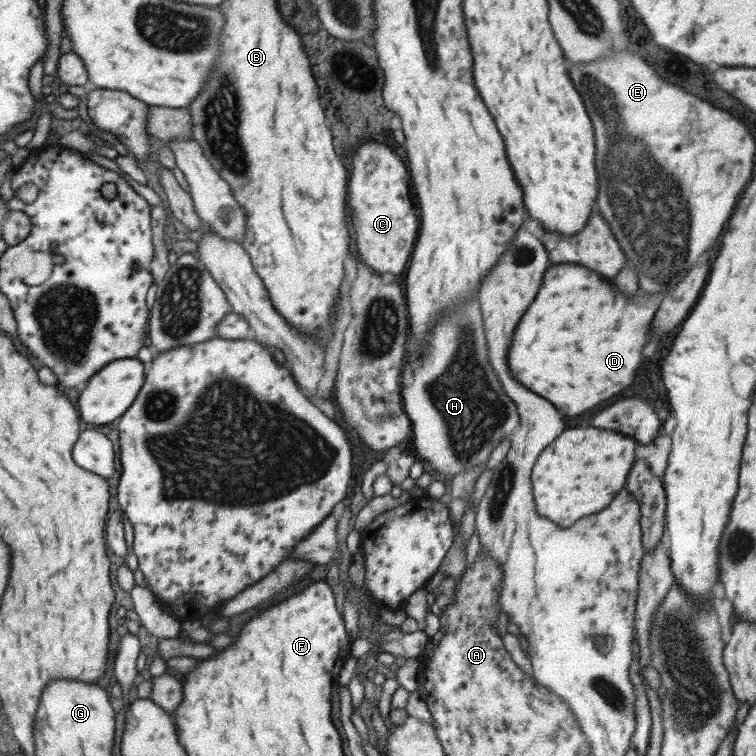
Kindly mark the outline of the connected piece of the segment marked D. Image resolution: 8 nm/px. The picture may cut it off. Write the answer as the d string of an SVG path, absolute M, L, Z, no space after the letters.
M551 263L543 272L541 288L533 304L527 308L523 320L519 320L517 330L513 332L513 342L507 356L513 376L517 376L517 380L521 380L525 388L537 392L539 396L545 396L545 400L549 400L557 410L569 416L581 414L601 404L633 382L633 376L643 362L641 350L651 336L649 332L653 314L660 307L663 297L661 293L651 295L642 291L641 296L635 294L625 302L625 296L613 290L609 282L611 281L601 278L598 272L581 265Z

